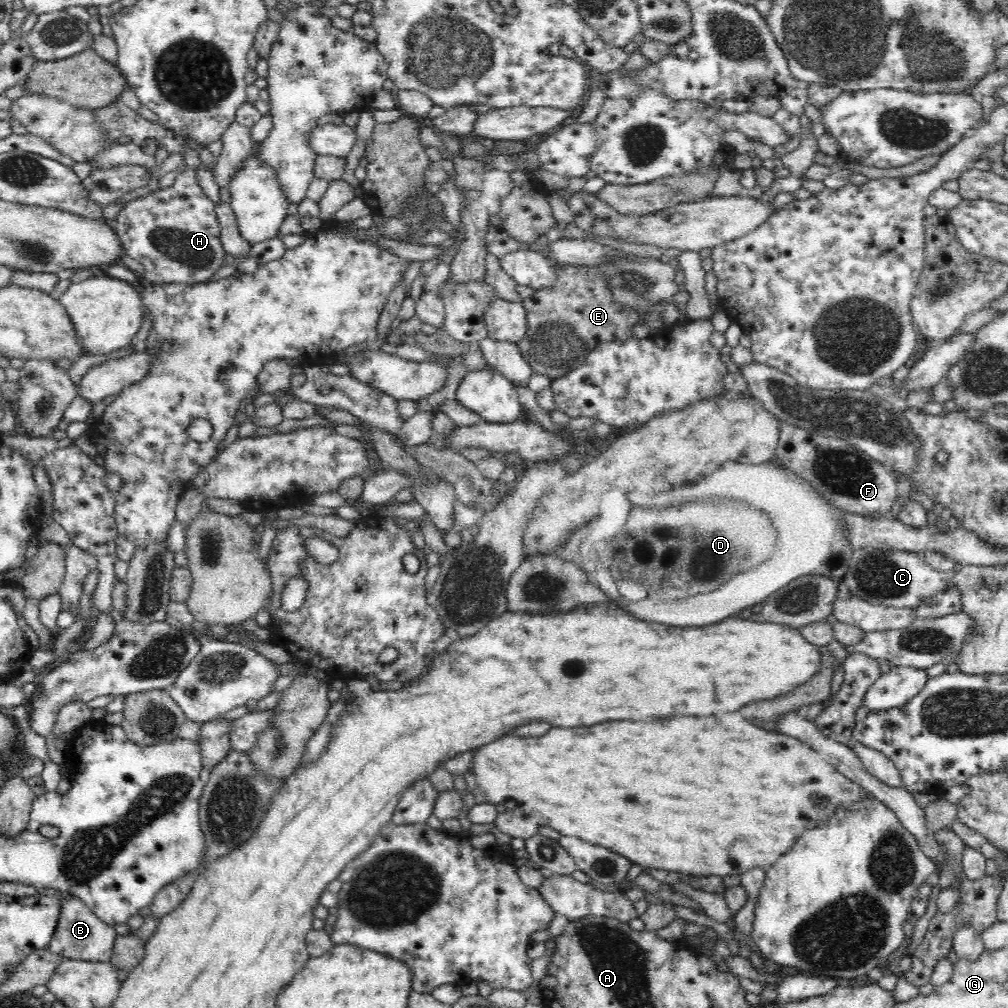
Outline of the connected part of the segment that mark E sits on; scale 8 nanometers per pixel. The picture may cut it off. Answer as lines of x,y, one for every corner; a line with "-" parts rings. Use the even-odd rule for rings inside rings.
553,254
544,256
555,267
555,281
550,287
538,289
532,296
522,300
527,312
527,333
516,346
534,373
554,379
564,376
570,369
581,367
590,351
598,346
632,339
634,324
640,322
641,315
629,305
622,305
616,300
609,286
608,273
602,273
600,269
590,265
561,264
552,258

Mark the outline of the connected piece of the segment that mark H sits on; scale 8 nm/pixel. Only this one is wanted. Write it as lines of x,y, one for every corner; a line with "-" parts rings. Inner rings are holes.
188,167
177,174
175,179
176,182
169,188
158,190
158,198
146,196
146,198
134,198
134,202
126,202
124,210
121,210
115,218
115,233
124,246
124,253
144,266
144,278
148,282
206,283
208,278
220,270
227,254
222,247
221,228
215,204
196,182
196,169

